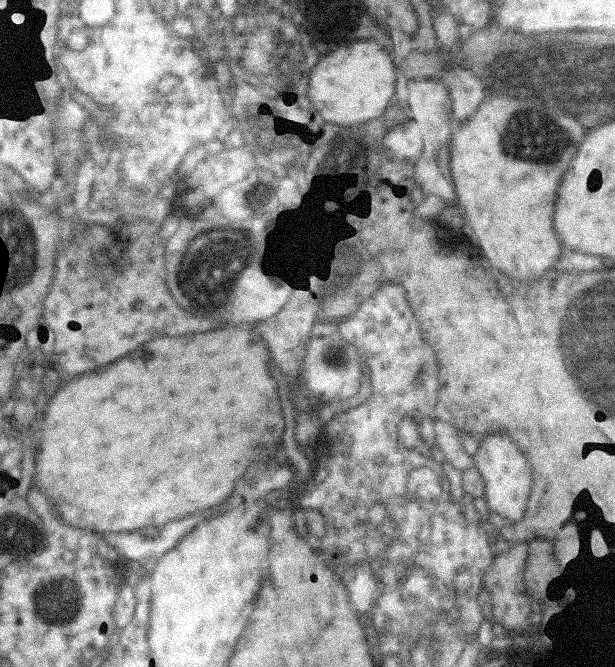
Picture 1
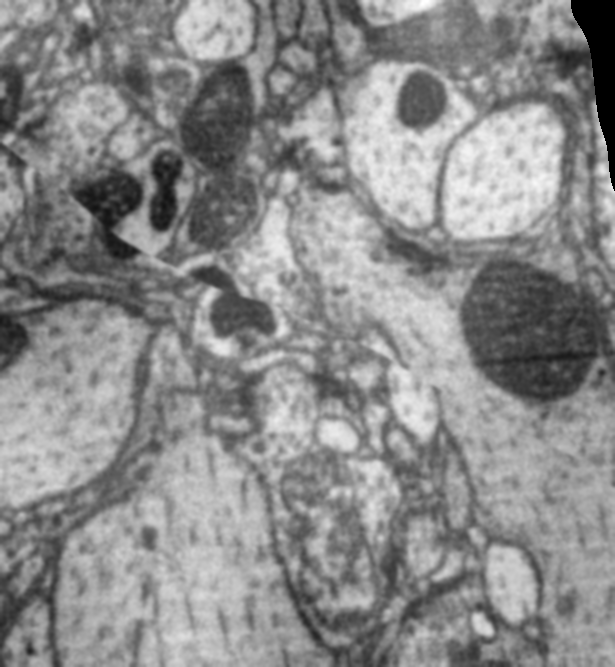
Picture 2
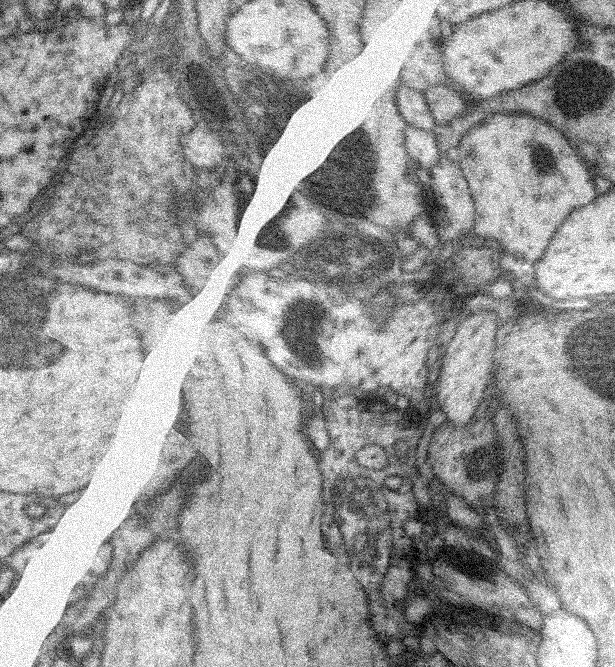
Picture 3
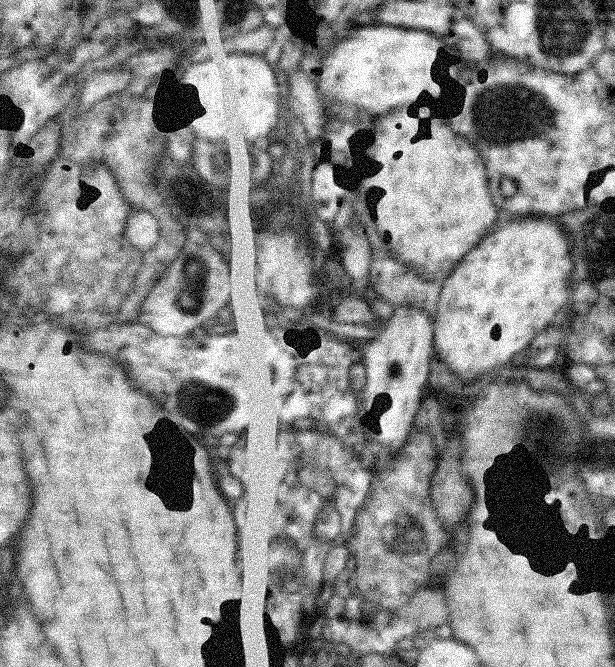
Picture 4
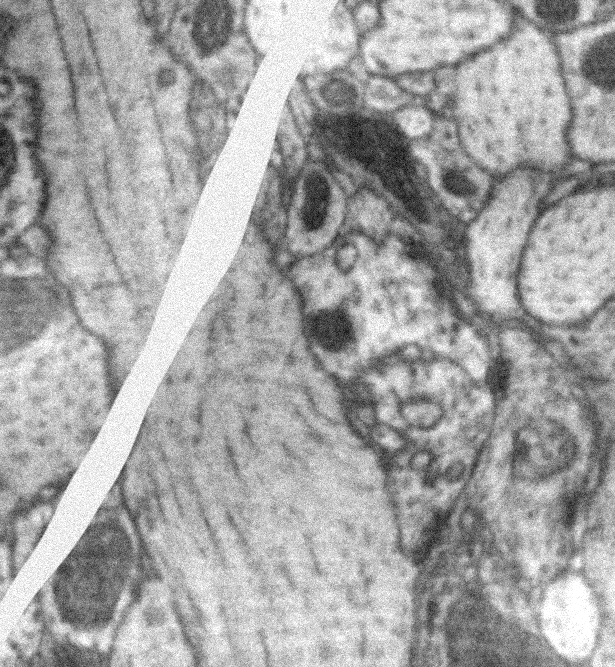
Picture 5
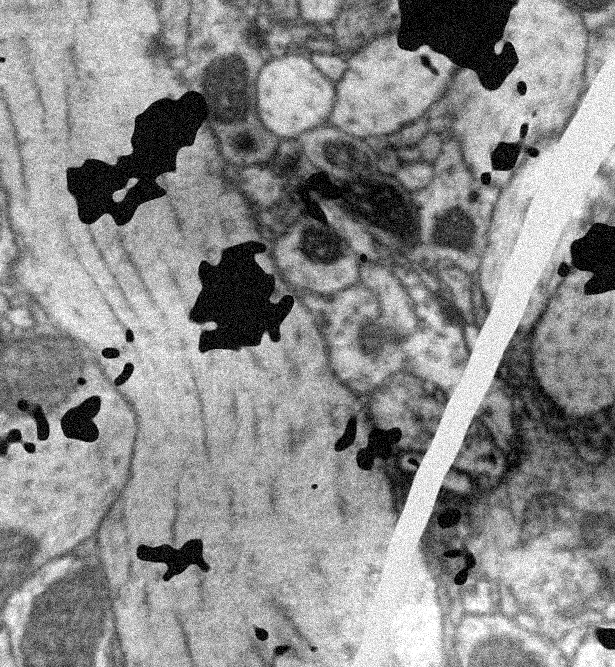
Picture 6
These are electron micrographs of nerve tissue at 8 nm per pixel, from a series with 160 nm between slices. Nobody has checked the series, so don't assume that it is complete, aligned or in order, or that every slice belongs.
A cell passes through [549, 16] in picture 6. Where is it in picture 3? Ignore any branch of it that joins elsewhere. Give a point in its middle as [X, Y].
[522, 177]

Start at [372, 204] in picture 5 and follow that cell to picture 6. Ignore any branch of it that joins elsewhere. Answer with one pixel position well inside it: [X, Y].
[398, 316]

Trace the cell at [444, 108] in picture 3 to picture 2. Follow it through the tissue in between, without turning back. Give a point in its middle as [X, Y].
[315, 28]

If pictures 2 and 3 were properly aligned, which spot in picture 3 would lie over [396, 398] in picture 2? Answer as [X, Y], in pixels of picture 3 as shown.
[440, 413]

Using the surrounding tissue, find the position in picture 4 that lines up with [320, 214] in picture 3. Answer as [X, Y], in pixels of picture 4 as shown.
[217, 263]

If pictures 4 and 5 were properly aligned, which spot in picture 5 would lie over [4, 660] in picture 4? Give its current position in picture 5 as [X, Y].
[136, 589]

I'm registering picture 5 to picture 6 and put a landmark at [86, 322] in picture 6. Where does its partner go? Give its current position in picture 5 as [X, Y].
[56, 277]

